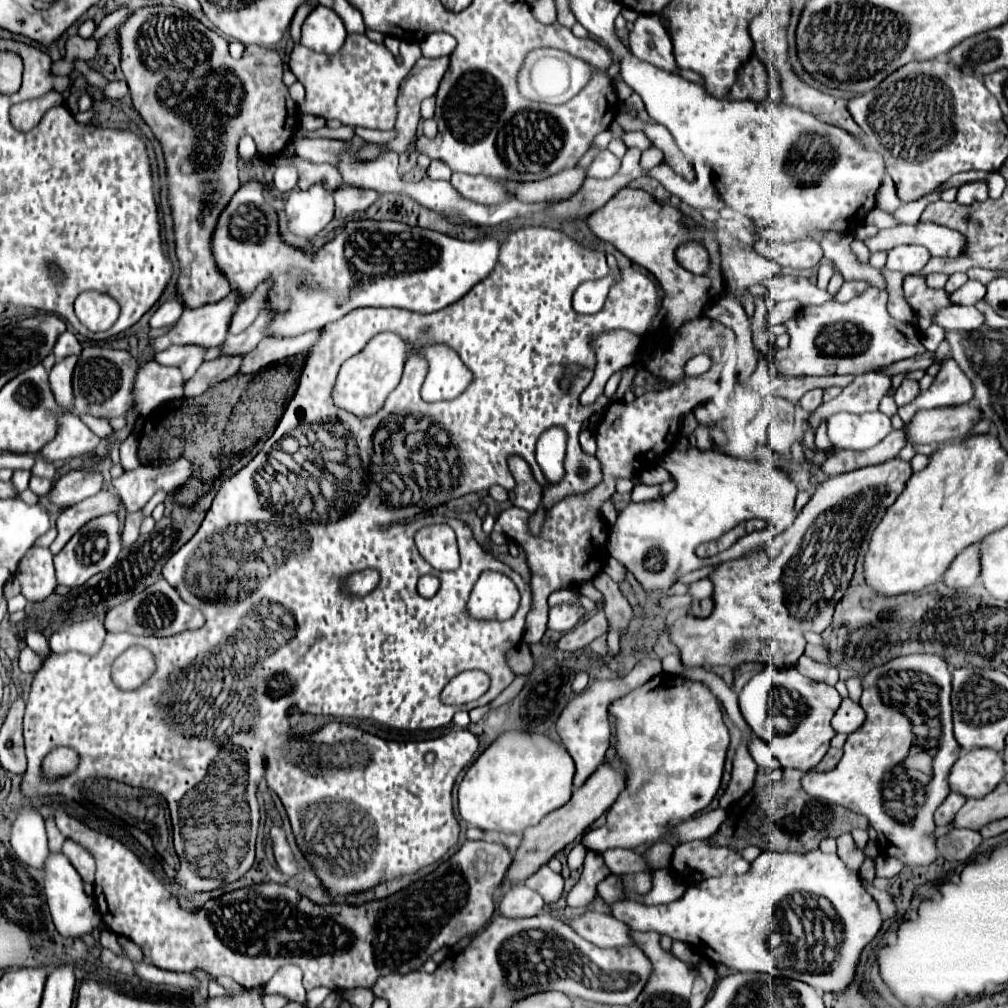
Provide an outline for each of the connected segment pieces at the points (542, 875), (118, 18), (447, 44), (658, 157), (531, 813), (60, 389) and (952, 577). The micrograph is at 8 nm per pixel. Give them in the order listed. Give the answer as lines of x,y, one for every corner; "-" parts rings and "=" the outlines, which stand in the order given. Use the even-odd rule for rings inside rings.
547,864
539,868
539,872
535,872
533,876
529,876
525,880
525,886
535,890
543,900
545,904
553,904
561,898
563,894
563,876
553,872
=
121,6
121,8
113,10
111,14
107,14
107,16
99,22
99,26
97,26
97,30
95,30
95,38
107,36
111,30
115,30
115,28
123,22
125,16
127,16
127,6
=
433,32
421,42
421,52
427,58
441,58
449,56
455,50
455,38
447,32
=
649,148
649,150
645,150
645,152
641,154
641,164
643,164
647,170
655,168
661,160
663,160
663,152
661,152
659,148
=
503,732
467,768
459,784
459,812
485,832
523,832
571,798
575,764
565,746
545,734
=
67,356
61,362
57,362
53,366
53,370
49,372
49,386
53,392
55,402
61,408
71,410
73,408
73,390
71,390
71,374
73,368
77,364
77,356
=
965,548
943,574
943,584
949,588
969,588
979,580
979,548

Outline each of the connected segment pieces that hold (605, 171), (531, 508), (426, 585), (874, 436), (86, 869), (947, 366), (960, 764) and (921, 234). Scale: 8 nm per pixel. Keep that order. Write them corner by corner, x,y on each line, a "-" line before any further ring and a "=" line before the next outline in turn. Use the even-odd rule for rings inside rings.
601,150
587,168
589,178
611,178
621,166
621,160
609,150
=
509,456
507,466
517,482
515,488
509,492
511,504
527,512
535,512
541,502
541,486
535,482
529,464
521,456
=
425,575
422,576
417,583
417,591
419,595
425,598
433,597
439,589
440,582
437,576
=
869,410
863,414
839,412
827,420
829,440
835,448
849,450
865,450
881,442
893,428
889,416
877,410
-
865,413
865,414
864,414
=
65,840
63,854
69,858
69,862
73,864
73,868
83,878
83,882
93,884
93,878
95,878
95,860
93,860
93,856
83,846
79,846
73,840
=
949,360
941,364
941,370
935,376
933,384
927,390
921,390
915,402
909,402
907,406
899,408
899,416
903,422
909,422
919,410
939,406
959,406
963,402
969,402
971,398
973,398
973,386
969,378
961,372
961,368
953,360
=
975,748
959,756
949,774
953,792
965,794
967,798
983,798
1005,776
1005,762
999,752
=
919,222
915,226
895,226
889,230
879,230
875,238
865,240
865,246
871,252
879,250
891,250
895,246
903,244
919,244
925,246
931,256
949,256
955,258
965,252
965,236
949,230
947,226
931,224
931,222

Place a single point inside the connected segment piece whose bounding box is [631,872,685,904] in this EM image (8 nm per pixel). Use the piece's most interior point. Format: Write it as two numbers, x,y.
665,889

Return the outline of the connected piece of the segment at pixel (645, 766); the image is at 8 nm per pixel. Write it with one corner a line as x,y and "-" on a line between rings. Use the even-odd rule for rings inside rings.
657,674
649,680
651,686
639,686
627,696
611,702
609,714
615,718
615,750
617,758
625,762
627,786
607,812
607,824
583,834
583,844
591,852
603,852
609,848
634,849
641,844
653,844
663,838
665,830
660,826
673,820
687,820
703,810
721,786
725,752
729,746
729,732
723,724
723,714
715,694
709,686
693,682
675,674

